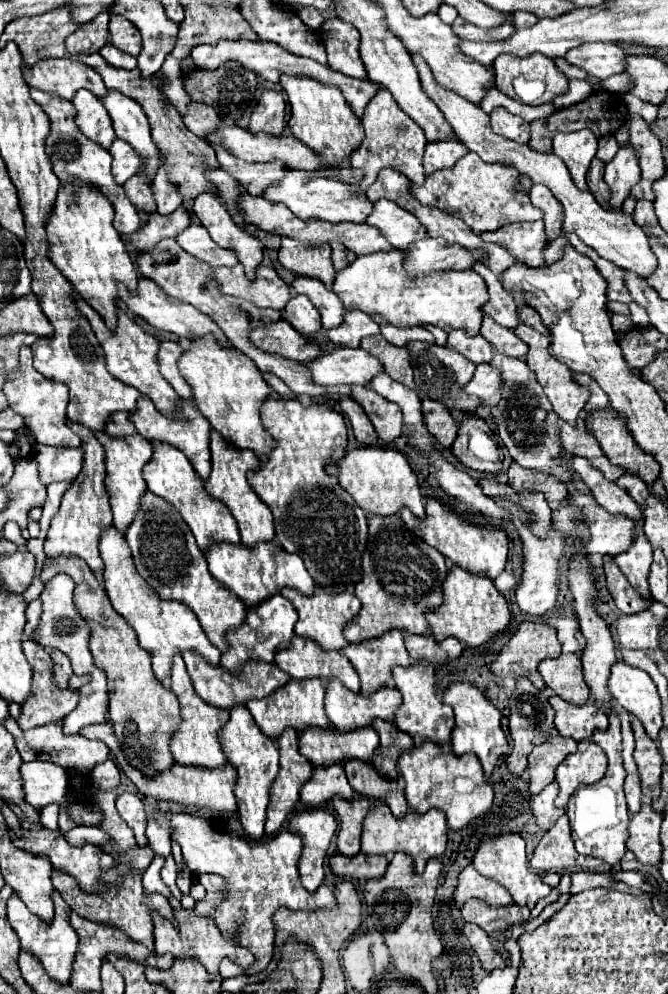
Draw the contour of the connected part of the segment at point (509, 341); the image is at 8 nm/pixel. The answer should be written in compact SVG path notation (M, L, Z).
M484 316L480 334L504 356L524 358L528 354L528 346L520 338L516 338L516 334L512 330L496 324L490 316Z

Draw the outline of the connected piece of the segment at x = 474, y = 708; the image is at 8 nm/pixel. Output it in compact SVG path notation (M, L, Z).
M468 680L452 682L442 696L444 704L450 704L454 708L454 730L452 730L452 750L456 754L474 752L484 768L484 774L490 776L498 758L508 752L508 738L502 732L500 726L500 710Z

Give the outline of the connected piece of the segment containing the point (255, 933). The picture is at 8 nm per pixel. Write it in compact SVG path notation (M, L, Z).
M171 814L165 816L171 823L171 840L182 846L184 862L194 872L216 872L224 876L226 898L216 906L214 920L216 926L224 932L224 938L236 936L238 944L248 948L256 962L248 970L224 958L220 962L220 974L224 978L250 976L266 970L274 952L274 924L272 914L286 906L290 910L316 910L316 908L336 908L336 898L332 890L322 884L316 892L304 890L298 876L298 858L302 852L302 840L290 830L280 830L266 838L264 842L252 842L250 838L239 837L232 832L220 833L202 817L190 814Z

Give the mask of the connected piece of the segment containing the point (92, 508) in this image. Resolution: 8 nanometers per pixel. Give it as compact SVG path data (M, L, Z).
M66 420L66 424L82 440L80 448L84 450L84 464L82 464L82 472L72 482L68 492L64 492L60 510L56 512L56 516L50 522L50 530L48 530L48 538L44 542L44 550L46 550L48 558L52 558L52 556L80 556L88 562L92 572L100 576L104 566L102 566L102 558L100 558L100 552L98 552L98 542L100 542L102 530L112 526L112 510L110 510L108 492L106 492L106 486L104 486L104 476L106 476L104 450L102 450L102 444L96 440L92 430L88 430L86 426L80 426L78 422L70 422L70 420Z

